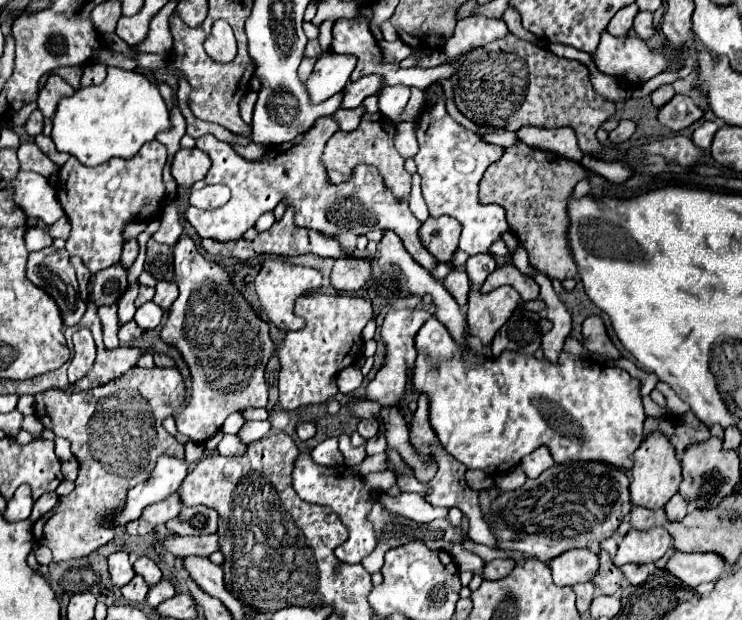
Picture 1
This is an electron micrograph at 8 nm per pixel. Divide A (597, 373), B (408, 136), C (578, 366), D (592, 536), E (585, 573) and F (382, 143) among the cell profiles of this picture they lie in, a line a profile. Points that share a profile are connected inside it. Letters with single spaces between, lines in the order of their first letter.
A C
B
D
E
F

